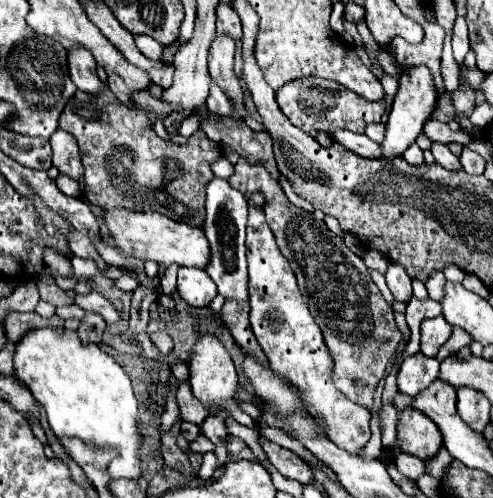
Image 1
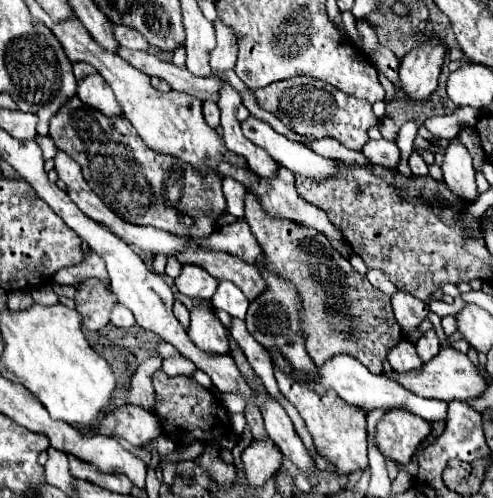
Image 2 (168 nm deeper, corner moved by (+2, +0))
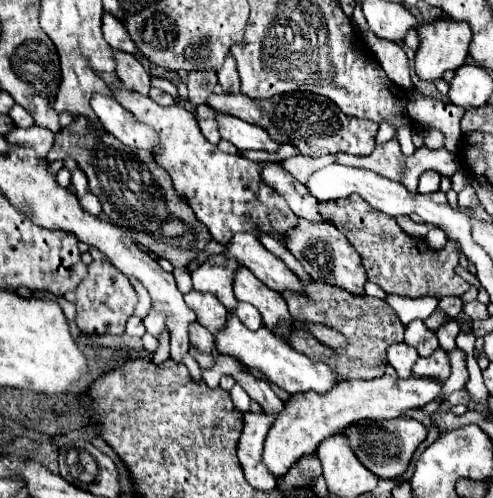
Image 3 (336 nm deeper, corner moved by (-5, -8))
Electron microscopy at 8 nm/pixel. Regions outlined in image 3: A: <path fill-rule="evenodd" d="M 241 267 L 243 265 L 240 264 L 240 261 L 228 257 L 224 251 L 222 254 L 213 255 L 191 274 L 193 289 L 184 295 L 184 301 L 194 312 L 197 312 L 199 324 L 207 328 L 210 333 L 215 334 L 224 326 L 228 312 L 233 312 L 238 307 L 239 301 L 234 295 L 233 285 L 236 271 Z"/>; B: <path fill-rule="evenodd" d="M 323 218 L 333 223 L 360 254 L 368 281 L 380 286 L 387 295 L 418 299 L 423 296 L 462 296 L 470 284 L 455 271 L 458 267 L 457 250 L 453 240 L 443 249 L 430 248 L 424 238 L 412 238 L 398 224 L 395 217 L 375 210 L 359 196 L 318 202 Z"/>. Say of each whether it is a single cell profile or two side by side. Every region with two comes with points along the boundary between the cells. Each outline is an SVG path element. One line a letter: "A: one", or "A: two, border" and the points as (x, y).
A: two, border (193, 289), (210, 291), (228, 311)
B: one

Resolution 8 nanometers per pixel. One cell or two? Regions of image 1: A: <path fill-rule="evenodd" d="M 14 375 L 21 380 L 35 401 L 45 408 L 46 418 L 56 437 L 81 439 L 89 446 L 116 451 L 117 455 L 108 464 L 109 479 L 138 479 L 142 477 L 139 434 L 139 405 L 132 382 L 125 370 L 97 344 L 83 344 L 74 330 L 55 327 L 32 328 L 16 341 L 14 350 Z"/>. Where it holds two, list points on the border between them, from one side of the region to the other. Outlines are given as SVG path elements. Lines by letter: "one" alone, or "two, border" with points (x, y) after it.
A: one

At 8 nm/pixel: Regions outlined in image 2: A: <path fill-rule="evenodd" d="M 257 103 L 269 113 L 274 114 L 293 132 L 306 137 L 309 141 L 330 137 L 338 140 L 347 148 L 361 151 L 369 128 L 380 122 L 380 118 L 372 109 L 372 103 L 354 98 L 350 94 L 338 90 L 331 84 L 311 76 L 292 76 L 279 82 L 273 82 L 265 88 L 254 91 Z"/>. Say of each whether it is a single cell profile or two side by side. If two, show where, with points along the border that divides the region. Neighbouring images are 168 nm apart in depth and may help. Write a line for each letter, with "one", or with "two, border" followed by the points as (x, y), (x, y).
A: one

